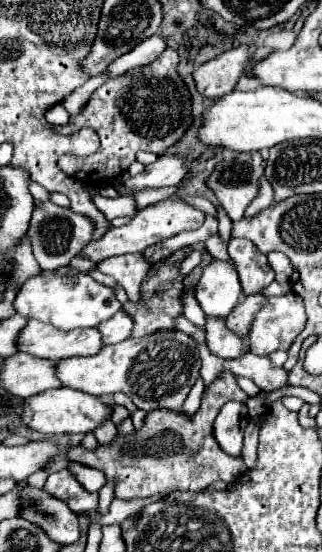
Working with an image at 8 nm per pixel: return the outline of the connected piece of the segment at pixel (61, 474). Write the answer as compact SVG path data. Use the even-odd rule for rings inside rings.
M55 471L49 475L47 483L45 483L45 491L49 489L51 495L55 495L57 499L65 501L69 508L74 512L92 510L98 508L98 493L89 493L85 491L79 481L67 471Z

